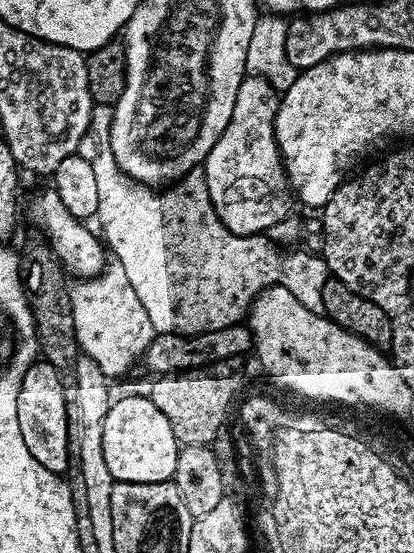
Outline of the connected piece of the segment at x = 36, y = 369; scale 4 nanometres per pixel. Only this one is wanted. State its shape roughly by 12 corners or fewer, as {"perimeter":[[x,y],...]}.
{"perimeter":[[23,373],[17,420],[25,448],[62,475],[71,437],[62,373]]}

